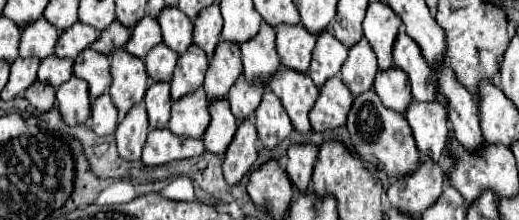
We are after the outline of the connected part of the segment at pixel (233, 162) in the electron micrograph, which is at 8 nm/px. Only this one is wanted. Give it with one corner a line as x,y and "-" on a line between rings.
252,119
240,123
238,131
222,159
224,179
228,185
240,183
240,179
252,169
252,165
258,157
256,141
258,141
258,135
256,135
256,127
254,127

